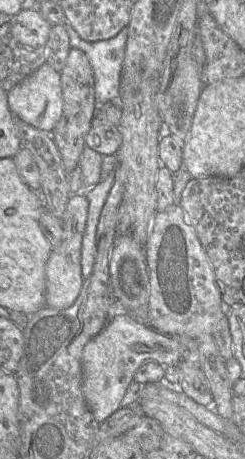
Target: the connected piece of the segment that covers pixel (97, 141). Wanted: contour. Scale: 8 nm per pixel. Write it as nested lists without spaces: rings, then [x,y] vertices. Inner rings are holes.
[[[93,117],[91,128],[85,137],[87,147],[103,156],[116,155],[121,143],[122,135],[116,125]]]

